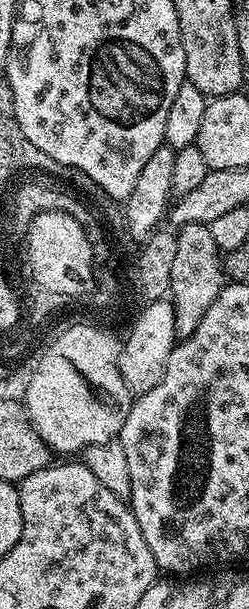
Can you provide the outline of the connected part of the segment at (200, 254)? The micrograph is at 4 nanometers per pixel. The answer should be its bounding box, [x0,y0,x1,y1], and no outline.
[169,223,225,339]

